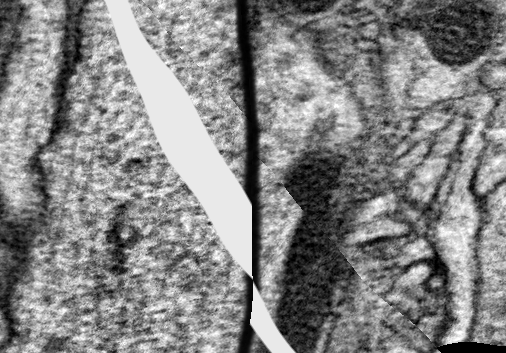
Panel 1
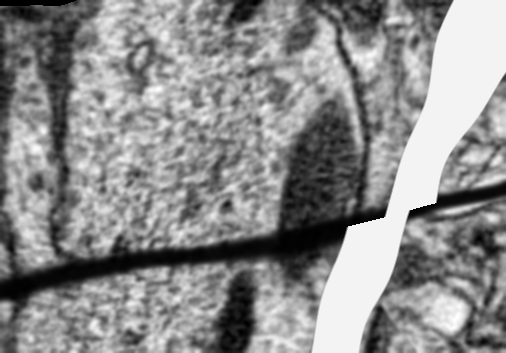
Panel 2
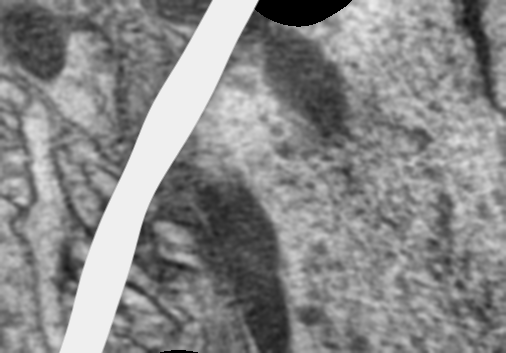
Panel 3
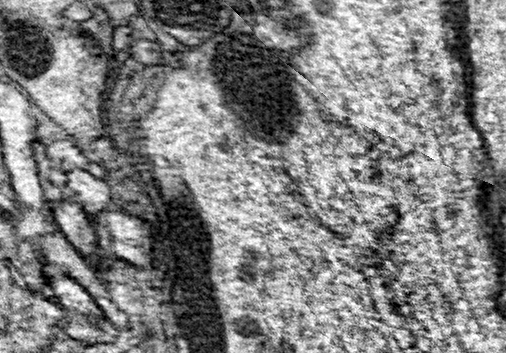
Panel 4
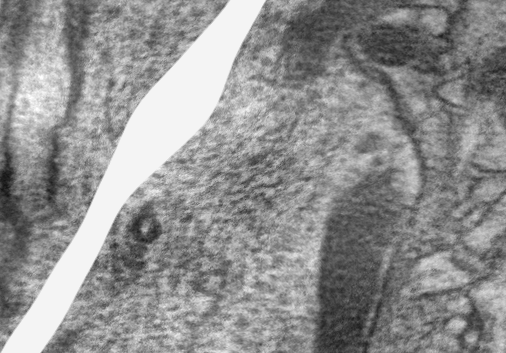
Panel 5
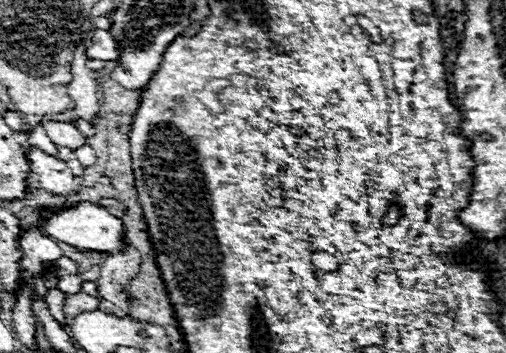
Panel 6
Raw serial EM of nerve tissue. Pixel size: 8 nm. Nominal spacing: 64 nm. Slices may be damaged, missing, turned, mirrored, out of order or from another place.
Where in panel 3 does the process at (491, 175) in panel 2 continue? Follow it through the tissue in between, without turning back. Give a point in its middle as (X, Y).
(88, 207)

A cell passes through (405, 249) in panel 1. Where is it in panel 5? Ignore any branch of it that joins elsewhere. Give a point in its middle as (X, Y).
(461, 305)

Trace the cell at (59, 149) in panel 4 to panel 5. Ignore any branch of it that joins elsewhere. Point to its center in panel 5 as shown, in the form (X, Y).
(487, 191)

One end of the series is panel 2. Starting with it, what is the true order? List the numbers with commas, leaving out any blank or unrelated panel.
2, 6, 5, 1, 3, 4

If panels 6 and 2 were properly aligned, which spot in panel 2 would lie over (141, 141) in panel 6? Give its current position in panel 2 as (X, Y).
(352, 142)

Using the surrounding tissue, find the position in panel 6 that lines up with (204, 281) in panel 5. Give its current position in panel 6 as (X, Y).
(330, 262)

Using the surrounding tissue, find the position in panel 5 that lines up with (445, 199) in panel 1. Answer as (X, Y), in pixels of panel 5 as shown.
(491, 262)

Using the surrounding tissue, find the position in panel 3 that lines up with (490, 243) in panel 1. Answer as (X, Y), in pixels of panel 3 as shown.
(11, 248)

